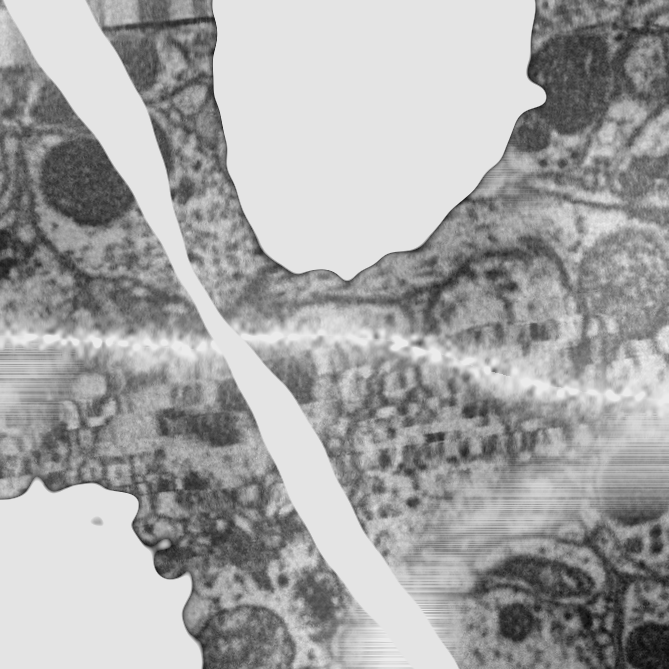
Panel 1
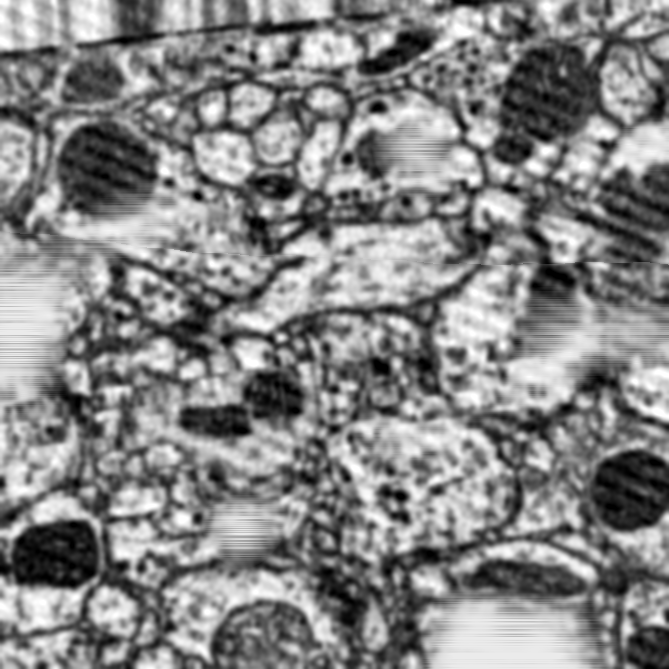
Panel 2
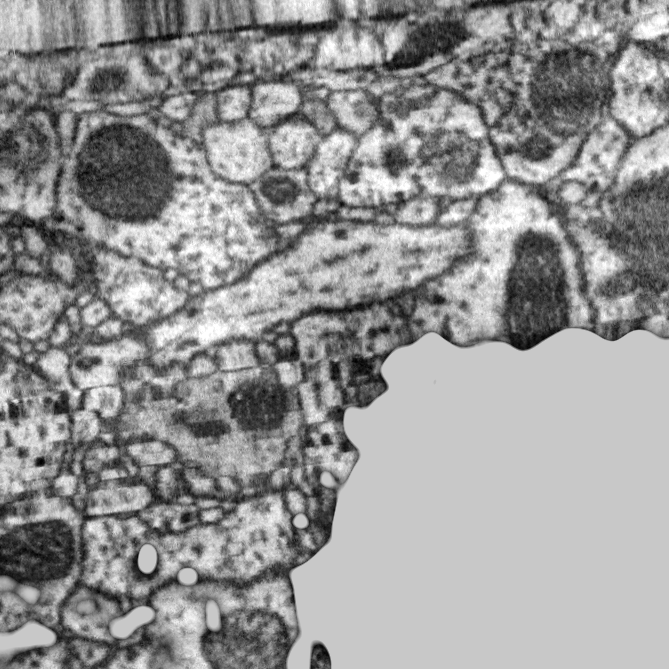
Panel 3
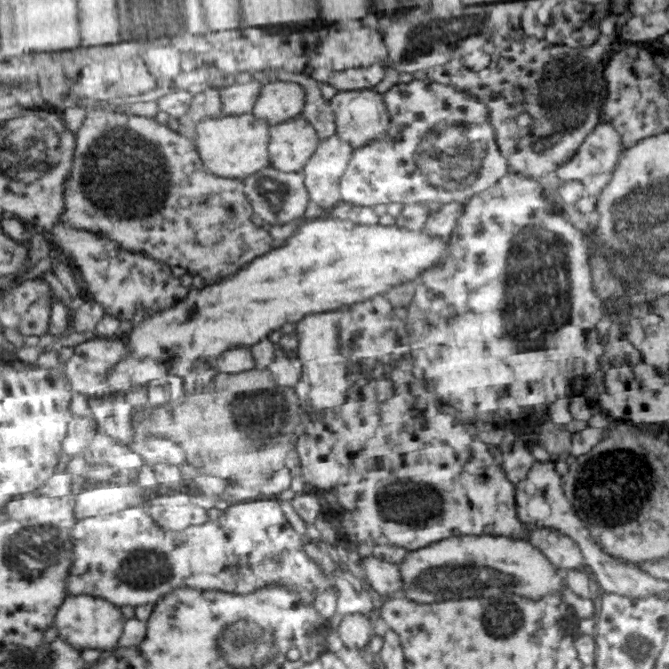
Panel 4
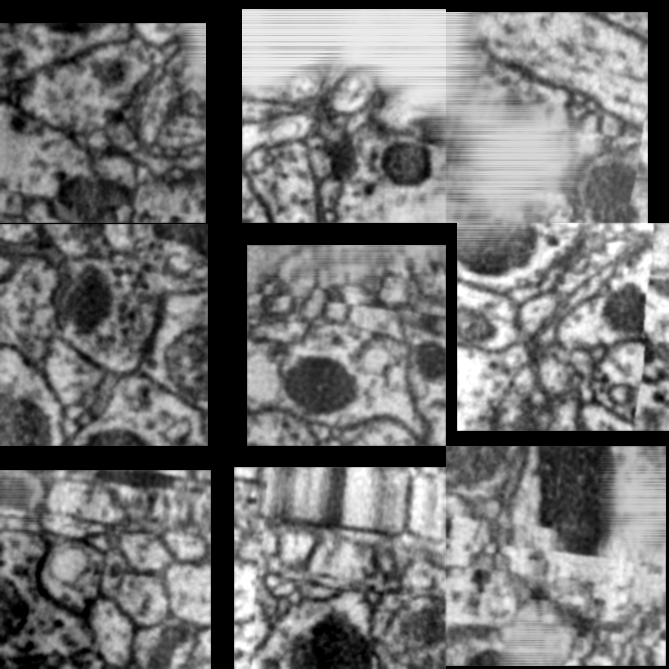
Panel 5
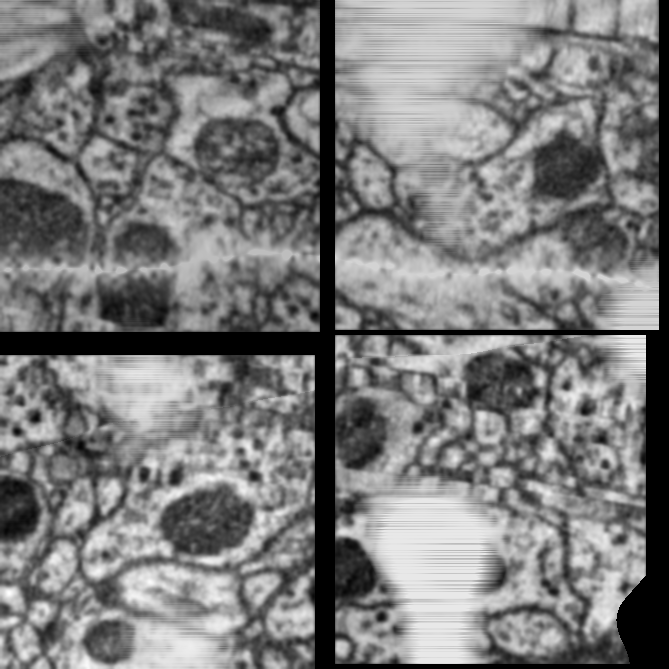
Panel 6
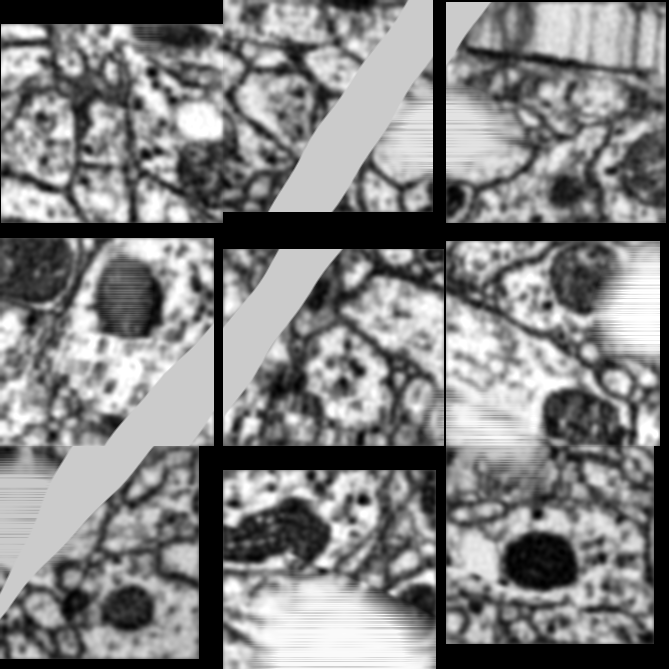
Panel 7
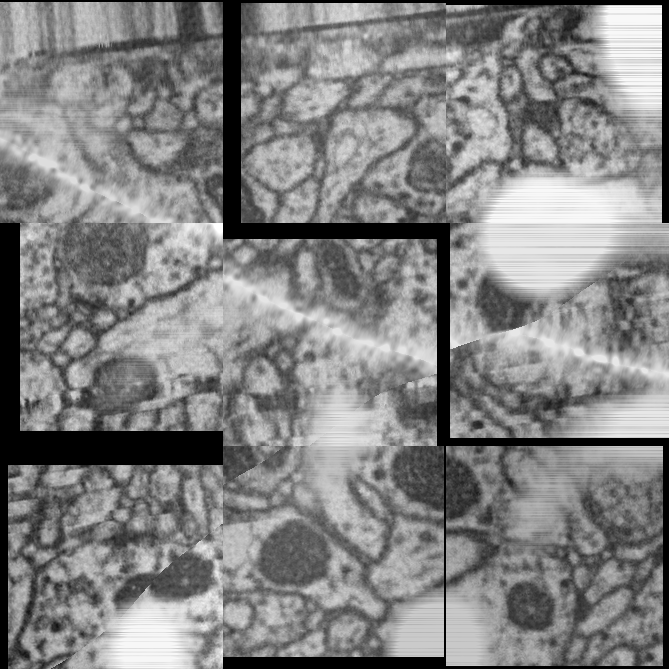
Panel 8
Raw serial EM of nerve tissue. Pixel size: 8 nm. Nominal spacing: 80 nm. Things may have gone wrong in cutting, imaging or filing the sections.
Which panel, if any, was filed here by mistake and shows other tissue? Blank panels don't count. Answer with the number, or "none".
none

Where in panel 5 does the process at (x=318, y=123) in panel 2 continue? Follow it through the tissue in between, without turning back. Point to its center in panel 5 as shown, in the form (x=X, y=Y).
(x=113, y=633)

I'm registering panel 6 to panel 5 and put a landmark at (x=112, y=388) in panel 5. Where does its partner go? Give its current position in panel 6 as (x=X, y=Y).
(x=141, y=175)

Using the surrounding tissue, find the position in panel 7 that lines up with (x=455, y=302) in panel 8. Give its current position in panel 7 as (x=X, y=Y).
(x=180, y=310)

